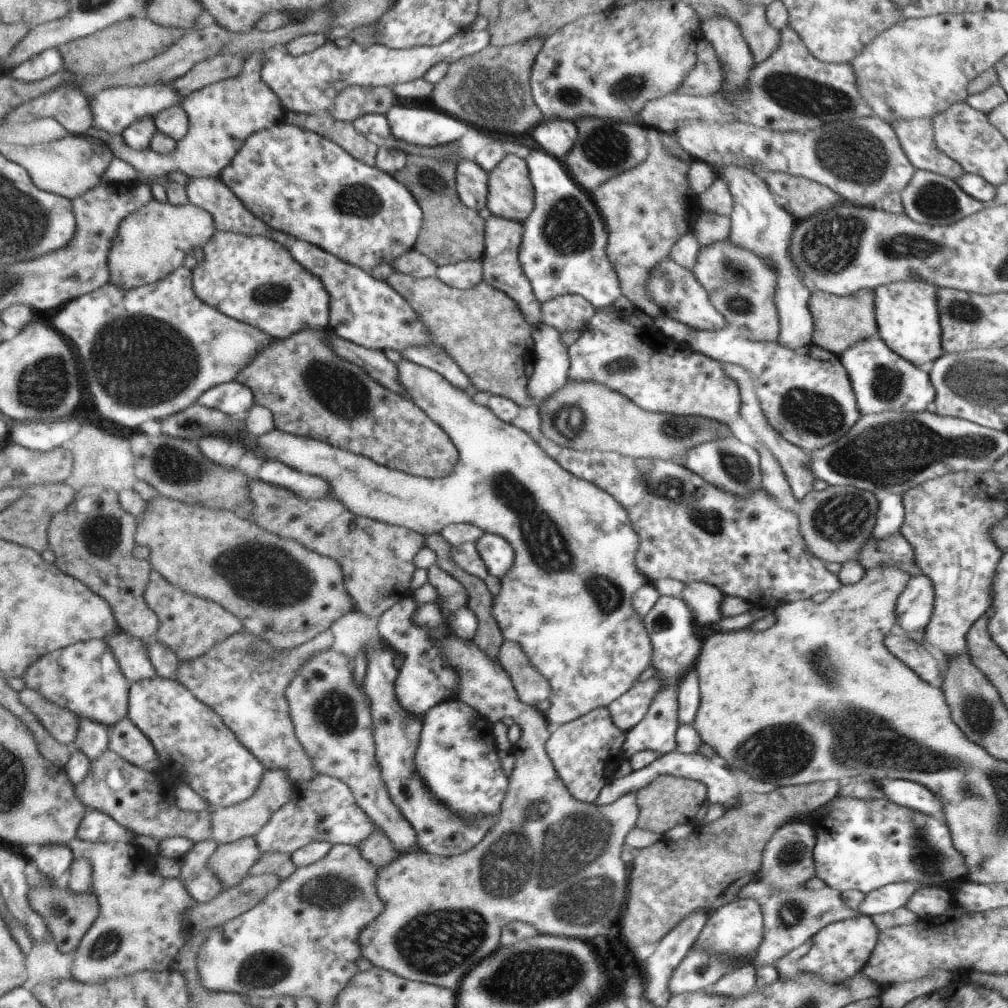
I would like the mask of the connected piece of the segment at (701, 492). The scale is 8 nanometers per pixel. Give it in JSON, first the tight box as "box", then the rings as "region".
{"box":[555,447,844,607],"region":[[[561,447],[555,460],[568,472],[610,493],[625,508],[631,524],[636,524],[636,532],[644,536],[644,548],[640,548],[640,568],[644,568],[643,575],[649,581],[671,577],[684,584],[705,582],[716,586],[723,596],[738,596],[754,607],[772,606],[774,600],[801,601],[811,599],[818,592],[832,594],[842,590],[844,584],[839,576],[807,551],[799,508],[781,509],[767,496],[764,488],[753,491],[744,499],[736,499],[714,488],[682,462],[672,458],[668,461],[634,459],[613,452]]]}

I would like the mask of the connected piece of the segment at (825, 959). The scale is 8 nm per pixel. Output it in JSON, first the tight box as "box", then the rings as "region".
{"box":[778,915,879,988],"region":[[[868,915],[830,923],[810,938],[812,941],[810,950],[798,958],[797,964],[786,964],[784,961],[785,964],[778,969],[778,976],[792,979],[792,976],[795,978],[796,975],[812,975],[820,979],[821,983],[842,988],[867,964],[878,942],[879,932],[874,917],[870,918]]]}

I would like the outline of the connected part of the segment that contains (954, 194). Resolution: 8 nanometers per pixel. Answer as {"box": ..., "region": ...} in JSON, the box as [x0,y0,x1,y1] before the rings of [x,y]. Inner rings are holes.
{"box":[900,169,985,224],"region":[[[922,169],[915,171],[912,180],[900,192],[900,196],[903,212],[913,221],[924,224],[952,224],[953,222],[962,220],[965,216],[978,212],[985,206],[979,200],[968,196],[956,181],[935,172]]]}

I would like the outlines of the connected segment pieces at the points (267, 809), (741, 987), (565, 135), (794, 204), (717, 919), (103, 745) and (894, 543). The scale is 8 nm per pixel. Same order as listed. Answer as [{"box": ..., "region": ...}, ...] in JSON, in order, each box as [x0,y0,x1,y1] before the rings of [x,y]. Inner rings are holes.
[{"box":[213,771,296,844],"region":[[[265,771],[258,792],[248,802],[233,807],[219,808],[213,814],[214,834],[220,844],[236,843],[257,834],[292,800],[296,786],[291,782],[287,771]]]},{"box":[708,965,756,998],"region":[[[744,965],[724,975],[708,990],[709,993],[738,998],[749,993],[756,986],[756,971],[754,966]]]},{"box":[531,119,577,158],"region":[[[548,119],[531,132],[534,142],[548,154],[564,158],[577,139],[577,126],[566,119]]]},{"box":[761,171,844,219],"region":[[[776,171],[762,172],[761,177],[772,193],[788,200],[786,207],[797,219],[811,218],[844,200],[839,193],[828,188],[828,185],[809,181],[804,177]]]},{"box":[699,898,763,955],"region":[[[742,898],[717,908],[707,918],[699,934],[699,940],[704,940],[708,950],[721,955],[754,955],[762,946],[763,938],[763,909],[758,900]]]},{"box":[74,716,111,761],"region":[[[77,716],[80,730],[74,743],[75,750],[84,751],[93,761],[102,759],[110,750],[111,729],[109,724]]]},{"box":[858,530,924,578],"region":[[[900,530],[875,538],[875,534],[868,538],[858,554],[860,565],[868,572],[871,568],[895,568],[910,573],[911,578],[924,575],[915,563],[913,545],[911,545]]]}]

